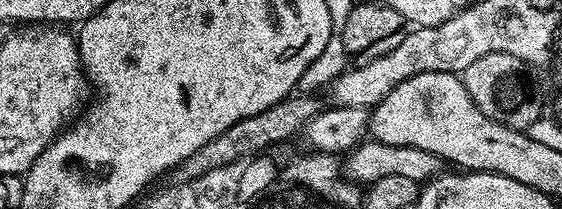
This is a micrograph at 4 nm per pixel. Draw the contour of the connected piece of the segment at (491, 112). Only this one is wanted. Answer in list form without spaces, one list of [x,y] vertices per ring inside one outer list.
[[[485,53],[469,65],[469,69],[461,72],[461,78],[469,97],[489,117],[498,123],[509,125],[518,131],[526,131],[533,121],[543,114],[543,103],[539,100],[539,91],[535,88],[532,68],[521,57],[513,57],[509,53]]]

